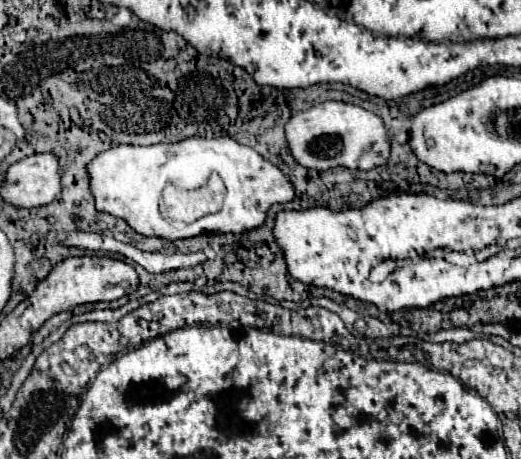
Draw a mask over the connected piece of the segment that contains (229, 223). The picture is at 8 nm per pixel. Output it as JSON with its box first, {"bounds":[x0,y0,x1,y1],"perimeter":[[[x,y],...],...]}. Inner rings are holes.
{"bounds":[90,137,296,241],"perimeter":[[[190,137],[168,145],[118,145],[100,153],[90,165],[90,189],[96,199],[96,209],[124,219],[136,233],[144,237],[162,237],[168,241],[196,237],[202,233],[246,233],[266,221],[266,213],[276,203],[288,203],[296,197],[292,181],[258,151],[236,143],[234,139],[202,139]],[[218,173],[226,185],[224,205],[218,213],[204,215],[190,225],[168,223],[158,209],[162,191],[168,183],[180,189],[198,189],[208,183],[210,175]]]}

